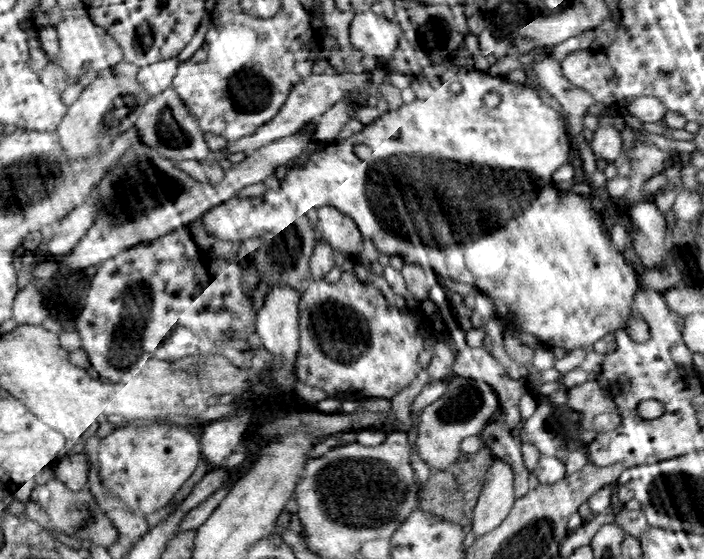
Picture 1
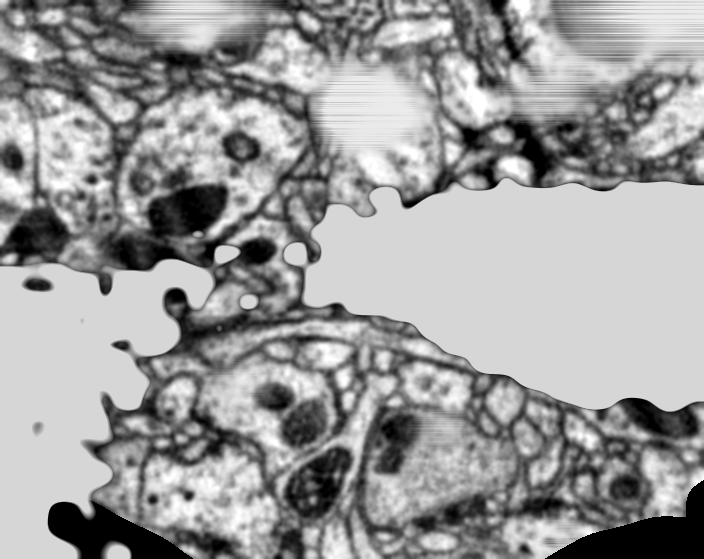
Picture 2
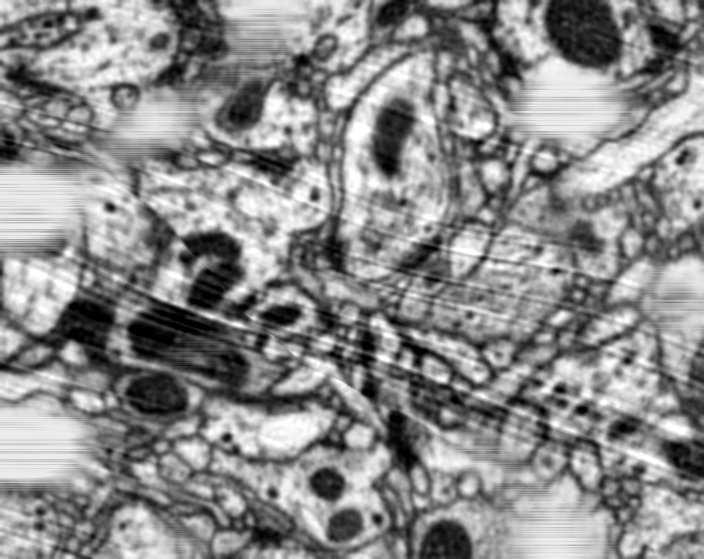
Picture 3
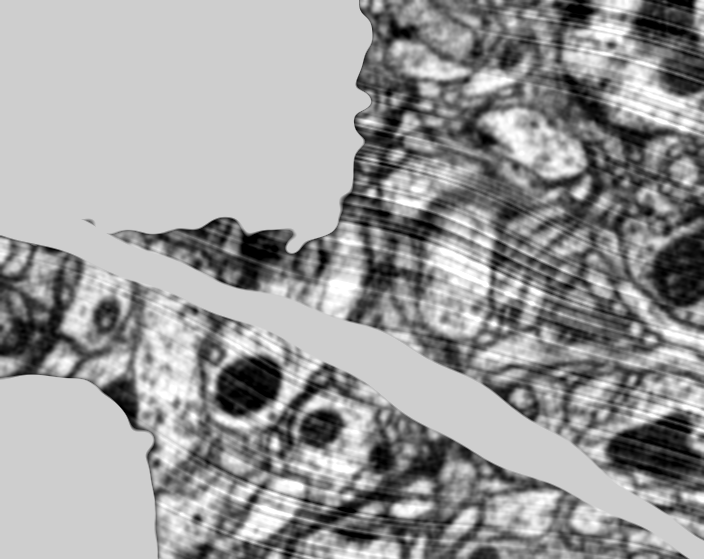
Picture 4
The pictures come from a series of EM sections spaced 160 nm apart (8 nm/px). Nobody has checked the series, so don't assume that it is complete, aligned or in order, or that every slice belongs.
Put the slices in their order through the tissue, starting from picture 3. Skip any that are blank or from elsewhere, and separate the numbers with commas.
3, 2, 4, 1

